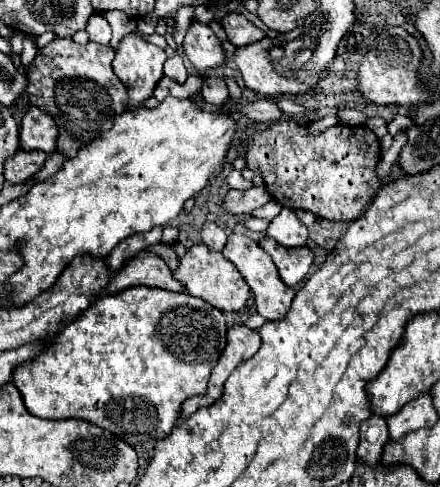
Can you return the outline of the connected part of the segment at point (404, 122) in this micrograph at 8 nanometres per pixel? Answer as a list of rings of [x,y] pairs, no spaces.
[[[398,114],[390,123],[388,123],[388,133],[394,137],[399,130],[411,125],[413,125],[413,122],[409,117]]]

